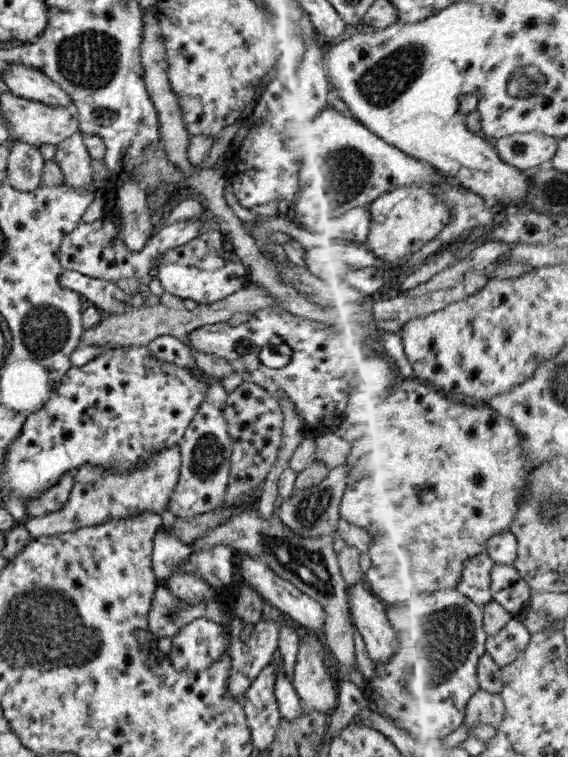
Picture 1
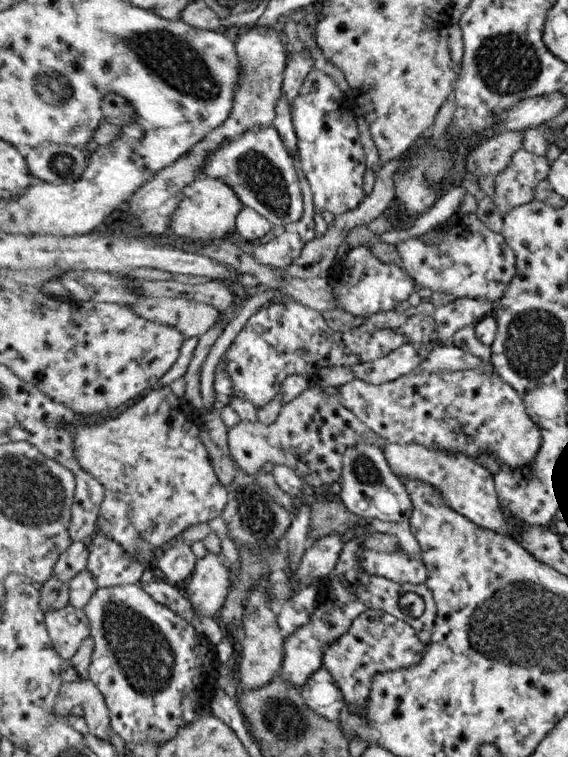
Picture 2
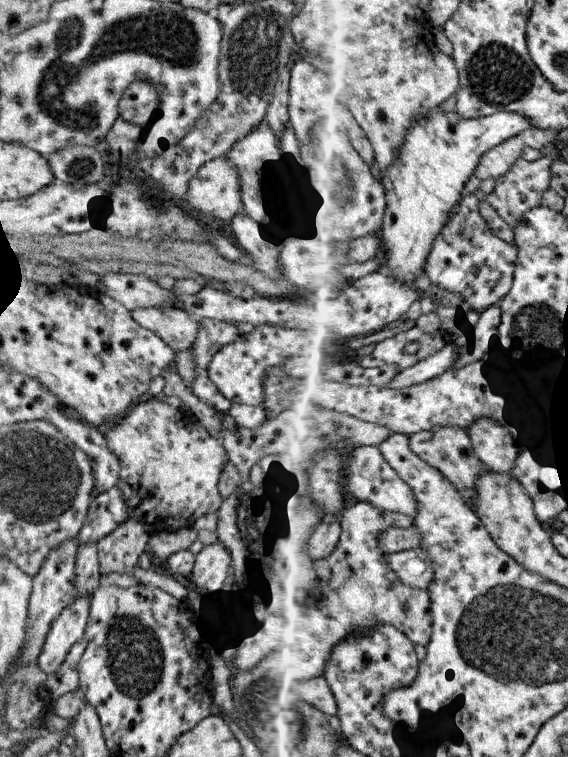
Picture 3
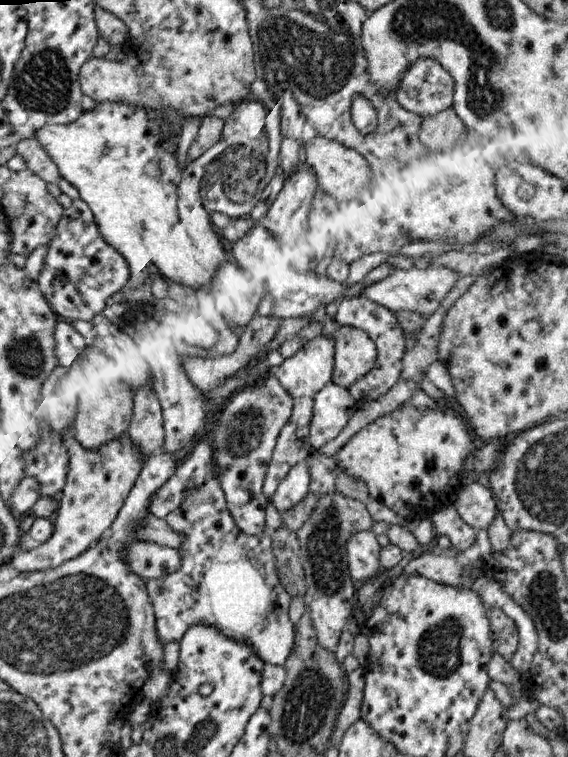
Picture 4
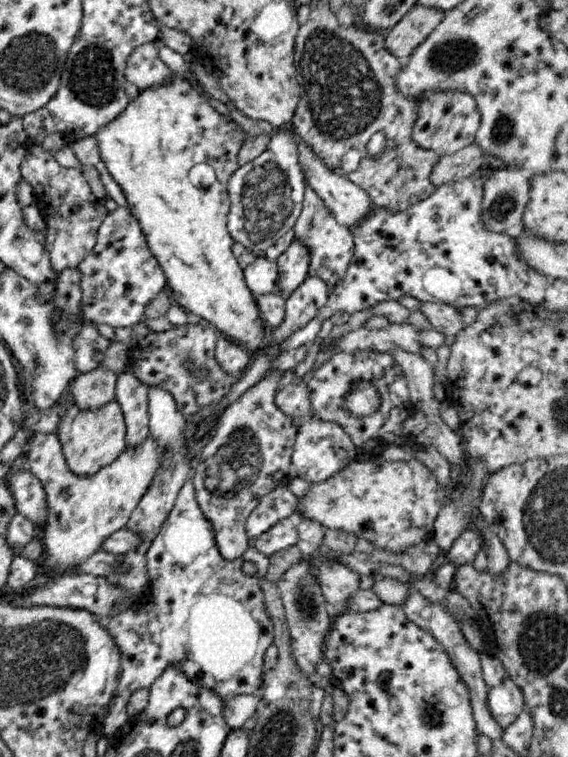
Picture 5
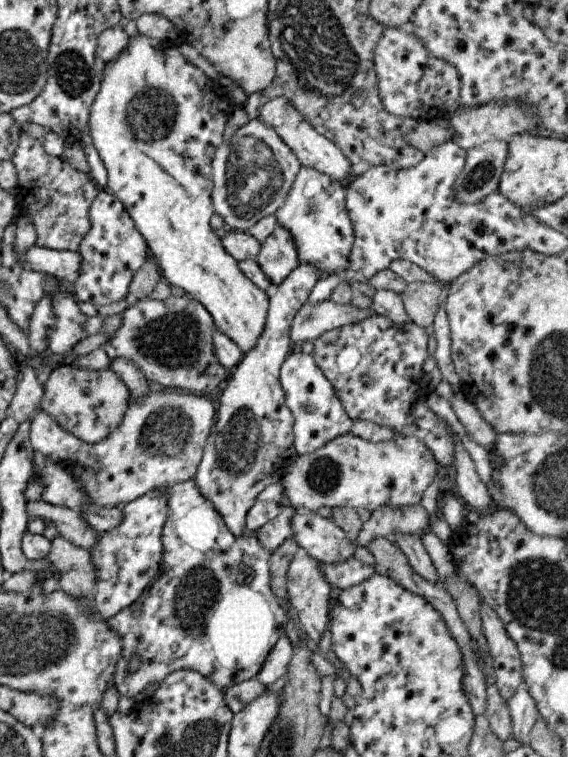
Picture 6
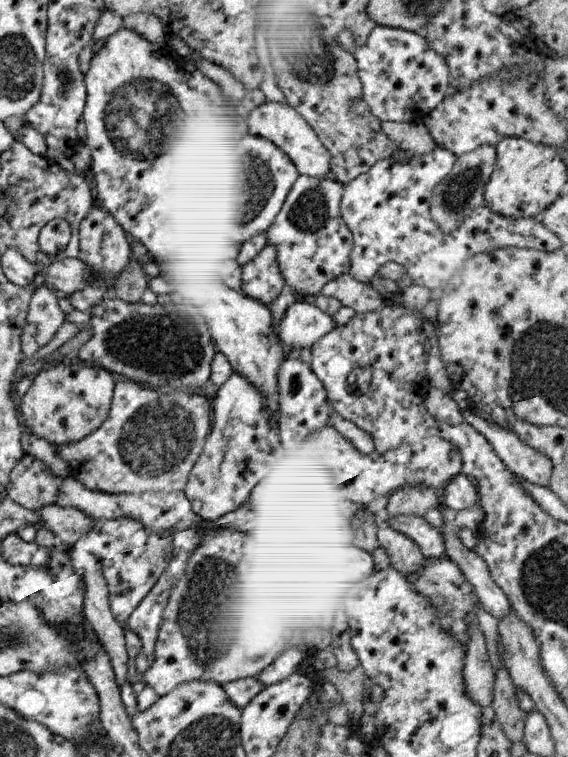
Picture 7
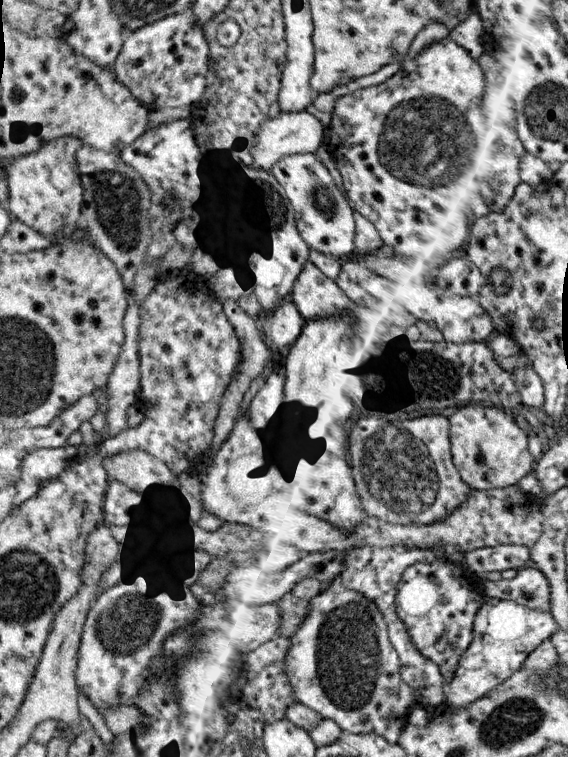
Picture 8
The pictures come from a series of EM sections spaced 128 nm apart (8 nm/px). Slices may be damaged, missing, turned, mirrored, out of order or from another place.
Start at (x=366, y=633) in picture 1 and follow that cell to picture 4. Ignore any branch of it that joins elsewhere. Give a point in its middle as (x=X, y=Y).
(x=362, y=550)

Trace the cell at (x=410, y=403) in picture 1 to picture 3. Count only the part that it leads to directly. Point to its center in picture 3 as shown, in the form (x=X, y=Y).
(x=170, y=470)

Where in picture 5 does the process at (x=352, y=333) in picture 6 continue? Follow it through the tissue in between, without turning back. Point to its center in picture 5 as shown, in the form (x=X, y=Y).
(x=327, y=388)

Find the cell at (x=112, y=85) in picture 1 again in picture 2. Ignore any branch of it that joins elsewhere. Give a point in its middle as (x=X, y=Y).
(x=505, y=59)

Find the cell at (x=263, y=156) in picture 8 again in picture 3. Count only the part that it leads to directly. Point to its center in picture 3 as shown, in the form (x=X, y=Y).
(x=216, y=191)

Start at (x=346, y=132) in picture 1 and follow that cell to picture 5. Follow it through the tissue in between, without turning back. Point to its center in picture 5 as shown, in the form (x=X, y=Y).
(x=292, y=265)

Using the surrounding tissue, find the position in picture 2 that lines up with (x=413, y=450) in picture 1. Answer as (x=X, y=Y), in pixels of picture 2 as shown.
(x=160, y=445)

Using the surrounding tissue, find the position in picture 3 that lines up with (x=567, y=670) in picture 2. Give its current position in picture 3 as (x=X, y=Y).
(x=555, y=681)

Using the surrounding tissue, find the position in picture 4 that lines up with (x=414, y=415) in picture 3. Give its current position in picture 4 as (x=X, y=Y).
(x=171, y=402)

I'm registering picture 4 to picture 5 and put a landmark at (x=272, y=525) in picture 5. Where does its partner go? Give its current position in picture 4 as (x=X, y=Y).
(x=289, y=489)

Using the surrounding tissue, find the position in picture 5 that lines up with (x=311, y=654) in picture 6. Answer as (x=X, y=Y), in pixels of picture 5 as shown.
(x=302, y=675)

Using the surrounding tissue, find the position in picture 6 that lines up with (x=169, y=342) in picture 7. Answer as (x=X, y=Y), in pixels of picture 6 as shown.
(x=182, y=337)

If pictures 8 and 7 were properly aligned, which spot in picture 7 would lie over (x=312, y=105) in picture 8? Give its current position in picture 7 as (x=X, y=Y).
(x=259, y=92)

